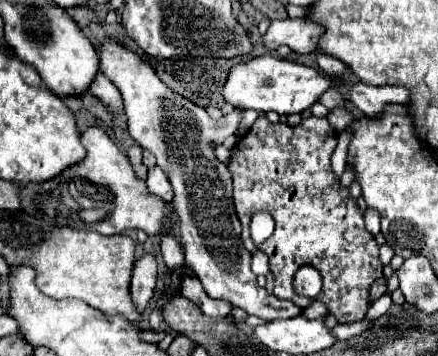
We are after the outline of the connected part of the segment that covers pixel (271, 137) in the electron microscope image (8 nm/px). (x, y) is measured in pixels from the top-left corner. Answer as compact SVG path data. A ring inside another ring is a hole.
M311 115L297 127L259 117L231 149L227 169L235 181L233 201L243 225L241 239L249 253L259 249L249 233L253 213L267 211L275 219L275 233L261 243L261 251L271 259L277 297L295 301L299 307L321 301L339 323L351 323L365 317L369 287L381 277L383 265L379 261L379 245L365 229L361 209L331 169L335 145L337 135L325 117ZM301 265L313 265L323 277L323 289L315 299L299 297L291 287L293 275Z

